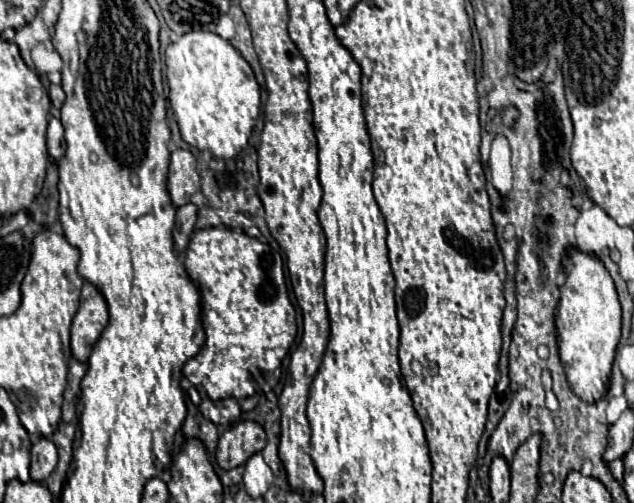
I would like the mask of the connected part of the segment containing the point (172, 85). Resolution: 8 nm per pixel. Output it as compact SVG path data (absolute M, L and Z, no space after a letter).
M191 31L165 51L169 103L183 139L219 159L233 159L245 147L259 119L259 85L249 63L223 37L211 31Z

